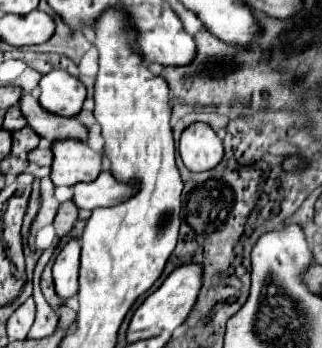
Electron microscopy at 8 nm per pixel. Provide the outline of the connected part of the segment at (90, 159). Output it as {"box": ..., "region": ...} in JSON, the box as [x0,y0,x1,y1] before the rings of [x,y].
{"box":[52,139,102,187],"region":[[[64,139],[52,145],[52,181],[54,185],[74,187],[76,183],[90,183],[102,173],[102,153],[90,149],[84,141]]]}

